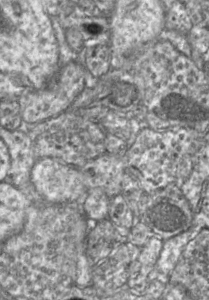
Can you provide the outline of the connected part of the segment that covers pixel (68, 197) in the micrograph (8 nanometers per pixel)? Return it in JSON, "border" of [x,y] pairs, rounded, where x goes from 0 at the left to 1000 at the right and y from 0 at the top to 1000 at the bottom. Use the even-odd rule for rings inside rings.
{"border":[[[239,523],[177,530],[144,590],[172,637],[239,680],[383,673],[421,633],[378,560]]]}

